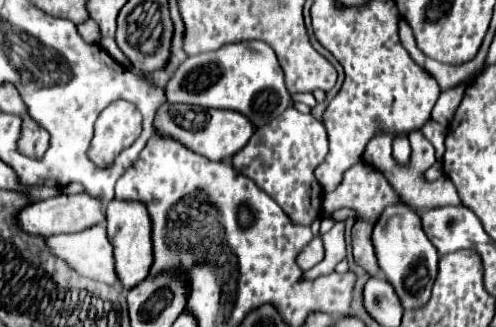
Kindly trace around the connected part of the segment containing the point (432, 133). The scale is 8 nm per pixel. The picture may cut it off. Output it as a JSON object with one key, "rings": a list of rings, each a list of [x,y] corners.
{"rings":[[[429,120],[421,132],[427,136],[427,140],[435,146],[435,152],[437,152],[437,160],[439,164],[443,162],[443,152],[445,152],[445,146],[443,146],[443,140],[445,140],[445,126],[439,126],[435,120]]]}

